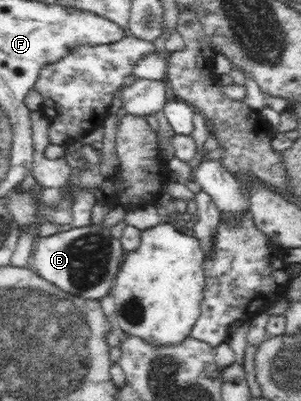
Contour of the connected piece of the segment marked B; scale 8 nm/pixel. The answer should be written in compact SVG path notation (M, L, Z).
M103 223L99 225L89 224L83 227L64 228L53 235L35 238L30 261L33 265L30 265L30 267L33 267L39 273L39 277L49 281L51 285L55 285L62 292L67 293L68 298L81 296L81 298L100 301L101 298L111 292L121 261L123 261L125 255L126 252L123 249L121 240L113 238L109 228L104 227Z

